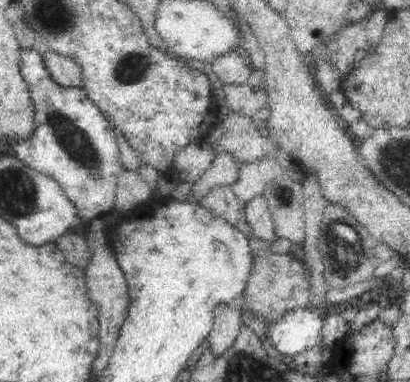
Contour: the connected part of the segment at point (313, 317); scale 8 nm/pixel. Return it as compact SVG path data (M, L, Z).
M309 304L285 312L283 316L271 324L269 329L271 344L276 349L276 355L289 361L303 351L314 349L316 344L321 341L323 318L322 314L310 307Z

